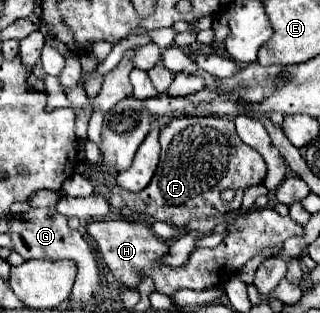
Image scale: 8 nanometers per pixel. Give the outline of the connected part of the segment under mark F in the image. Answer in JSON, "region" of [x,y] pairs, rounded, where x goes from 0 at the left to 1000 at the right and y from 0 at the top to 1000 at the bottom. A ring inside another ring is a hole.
{"region":[[[575,374],[525,393],[500,425],[500,527],[456,604],[438,617],[400,617],[356,597],[338,649],[363,668],[406,661],[456,681],[488,706],[538,706],[550,725],[575,725],[606,693],[669,693],[713,681],[756,655],[763,610],[813,591],[831,565],[831,521],[806,482],[750,450],[731,393],[706,374]],[[725,604],[738,617],[725,649],[700,649],[688,617]]]}

